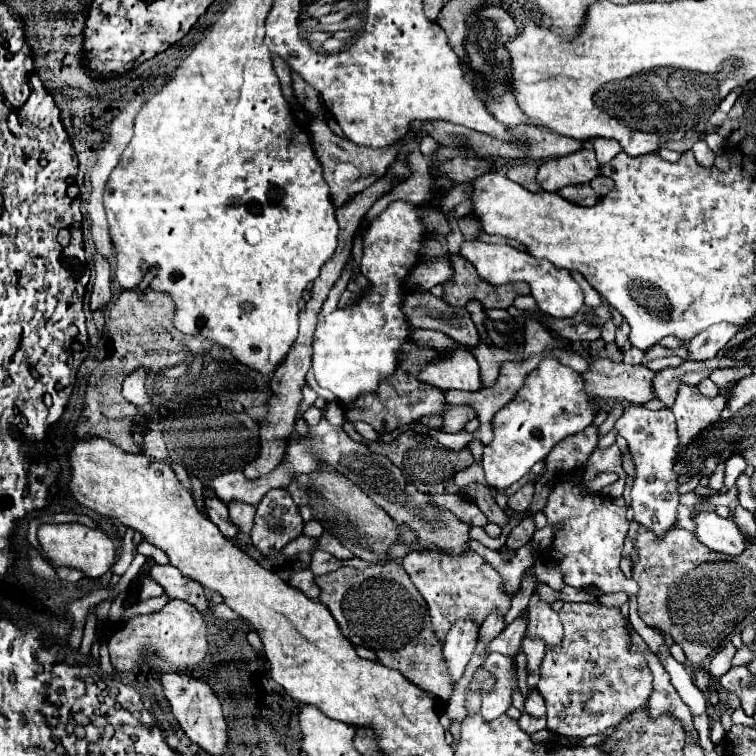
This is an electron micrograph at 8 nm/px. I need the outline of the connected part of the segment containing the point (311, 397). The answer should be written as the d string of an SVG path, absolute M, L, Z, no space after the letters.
M305 385L305 389L303 389L303 401L301 401L299 411L297 411L297 421L303 419L303 413L309 409L309 405L315 401L315 397L317 397L317 393L313 389L309 389L309 385Z

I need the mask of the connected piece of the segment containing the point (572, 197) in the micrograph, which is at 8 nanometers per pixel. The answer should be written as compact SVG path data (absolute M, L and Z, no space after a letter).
M571 185L571 187L563 187L559 189L559 195L565 197L567 201L575 203L575 205L583 205L583 207L591 207L597 203L597 193L591 189L591 185Z

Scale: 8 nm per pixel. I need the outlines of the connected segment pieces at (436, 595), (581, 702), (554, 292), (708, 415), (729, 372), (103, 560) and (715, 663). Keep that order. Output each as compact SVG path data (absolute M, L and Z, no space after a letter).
M411 551L403 557L403 567L417 591L427 601L435 631L441 641L457 619L471 615L475 621L483 623L489 613L507 613L511 607L511 597L503 591L499 573L473 551L459 557L445 557L433 551Z
M565 603L561 609L561 621L565 627L565 639L561 647L545 653L541 663L541 679L537 683L537 691L547 703L549 731L563 737L589 737L617 725L627 717L627 713L645 707L653 691L653 675L647 667L645 653L629 653L631 635L621 609L593 603Z
M465 241L461 247L461 255L475 265L477 273L489 281L491 285L501 285L509 281L527 281L531 287L531 295L537 301L537 307L557 319L573 317L583 305L583 291L573 281L567 269L559 269L545 259L535 259L529 253L523 253L511 245L487 245L483 241Z
M683 385L679 389L671 411L677 417L677 435L683 449L687 449L705 427L711 427L719 421L725 401L727 396L722 394L714 398L703 397L697 387Z
M739 367L739 369L715 369L711 373L711 381L715 385L719 385L721 389L729 389L733 387L737 381L741 381L743 377L747 377L749 373L753 373L753 367Z
M77 521L75 523L45 523L45 525L39 525L37 539L39 539L43 551L49 555L49 559L55 565L75 567L91 579L99 579L103 573L107 573L113 565L113 559L115 559L113 541L101 529L91 529L91 527L85 527Z
M725 643L725 647L723 647L719 653L715 653L715 657L713 657L711 665L709 665L709 673L711 673L715 679L719 679L721 675L725 675L725 673L729 671L729 665L731 665L731 659L733 659L735 651L737 651L737 649L733 647L733 643Z

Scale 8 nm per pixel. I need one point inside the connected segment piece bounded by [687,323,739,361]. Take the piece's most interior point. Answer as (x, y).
(704, 346)

